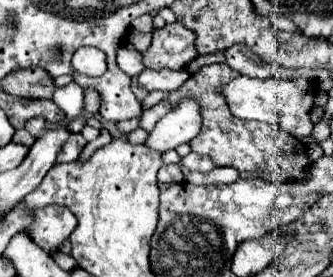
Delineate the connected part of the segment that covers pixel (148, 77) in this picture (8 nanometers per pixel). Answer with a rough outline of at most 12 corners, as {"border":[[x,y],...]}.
{"border":[[142,70],[138,86],[174,92],[188,70]]}

